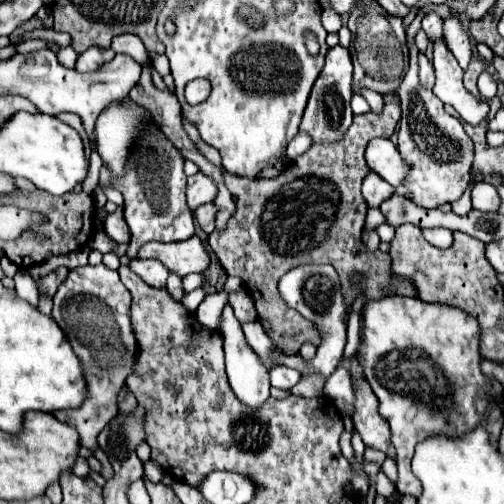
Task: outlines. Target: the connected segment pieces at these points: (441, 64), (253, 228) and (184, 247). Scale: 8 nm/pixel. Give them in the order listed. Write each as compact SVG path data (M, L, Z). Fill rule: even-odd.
M444 40L434 42L434 68L436 68L436 84L434 94L454 106L454 110L466 120L468 124L476 126L488 116L488 104L472 96L462 84L462 68L458 66L456 58L448 50Z
M384 94L382 112L366 112L354 116L352 126L338 144L314 144L296 160L292 160L276 178L252 180L238 178L224 170L220 164L220 154L200 140L194 124L182 120L182 126L194 146L208 158L214 166L224 172L224 184L232 196L236 196L236 212L228 222L224 232L214 230L208 244L215 253L228 276L238 276L254 294L254 304L260 322L266 326L268 338L280 348L280 352L294 356L304 342L318 344L318 332L302 318L294 308L290 308L280 292L278 278L300 266L300 264L332 264L340 276L342 292L348 306L358 292L366 292L370 298L382 298L380 286L394 280L391 271L391 258L379 249L369 252L364 248L360 234L364 226L364 216L368 204L360 192L362 180L370 174L364 160L364 150L372 138L392 136L396 124L400 122L400 106L396 94ZM354 276L364 280L354 282Z
M192 236L184 242L148 242L138 252L140 260L156 258L160 260L170 272L178 274L180 278L190 272L204 272L210 264L210 258L200 242L198 236Z

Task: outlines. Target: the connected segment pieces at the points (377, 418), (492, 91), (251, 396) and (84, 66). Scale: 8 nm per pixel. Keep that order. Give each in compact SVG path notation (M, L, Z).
M354 380L354 396L354 430L362 436L368 448L382 450L386 456L394 456L388 422L378 414L378 400L374 392L368 388L366 380Z
M482 72L478 78L478 90L484 98L494 98L496 96L496 80L488 72Z
M226 304L224 314L222 314L222 326L220 326L220 334L224 338L224 352L226 352L226 374L230 380L230 388L234 390L236 398L248 406L248 408L260 408L260 404L264 404L270 398L270 382L268 382L268 370L262 366L262 362L258 360L256 352L246 344L246 338L242 334L240 322L236 320L232 308Z
M88 48L84 54L78 56L76 70L78 72L94 72L100 70L104 64L108 64L114 58L114 50L104 50L104 48Z

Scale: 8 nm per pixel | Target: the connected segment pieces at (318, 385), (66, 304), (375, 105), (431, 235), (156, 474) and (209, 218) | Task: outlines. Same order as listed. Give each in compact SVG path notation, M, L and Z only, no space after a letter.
M310 376L310 382L308 382L308 380L300 380L300 382L290 390L290 394L314 398L314 396L322 396L322 386L324 386L324 380L322 380L322 378Z
M80 266L68 272L68 278L60 284L54 296L52 318L68 336L74 354L80 360L86 380L86 398L80 408L52 412L60 422L78 430L80 446L98 448L96 436L118 414L116 400L126 384L126 378L134 372L138 358L138 342L130 322L130 292L120 282L116 270L100 266Z
M364 90L364 92L358 92L362 98L366 98L366 102L370 104L370 110L382 110L382 96L378 92L372 92L372 90Z
M430 228L422 230L422 234L436 248L448 248L452 244L452 232L448 228Z
M151 459L143 462L144 474L152 480L152 482L160 482L162 476L164 476L164 470L158 468L158 464Z
M202 204L200 208L194 210L194 218L206 234L210 234L214 230L214 214L216 214L214 204Z

